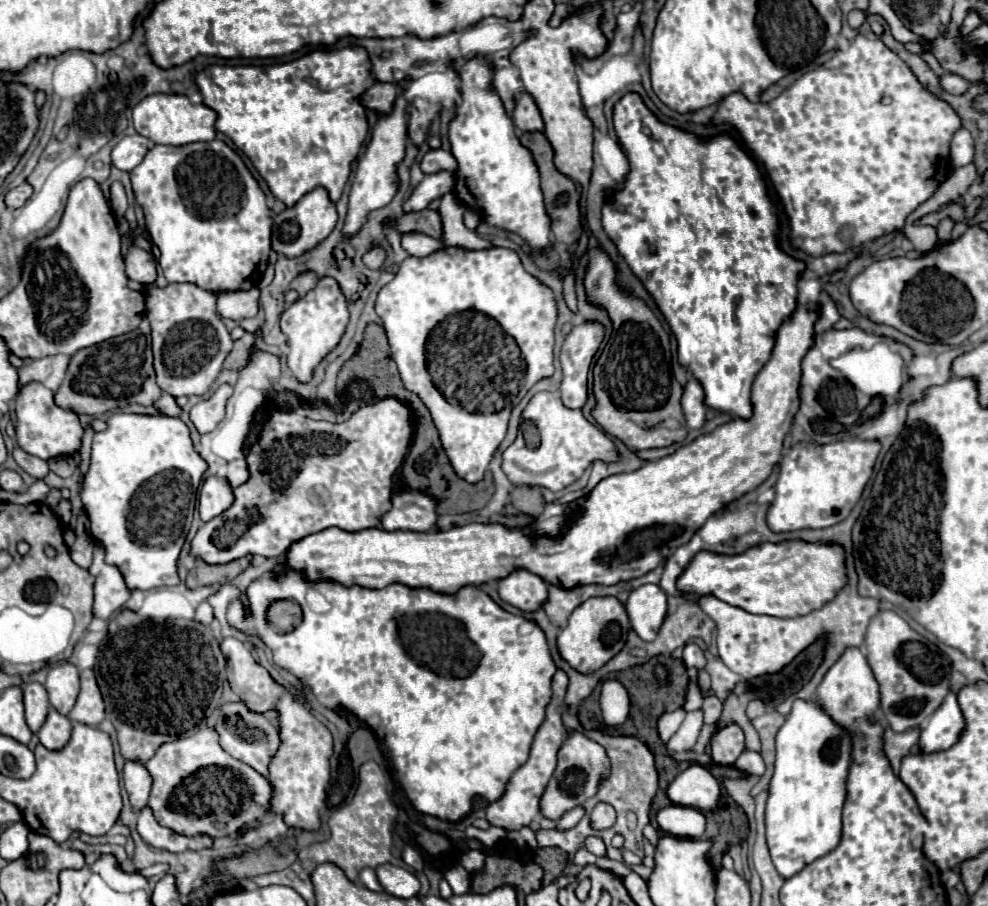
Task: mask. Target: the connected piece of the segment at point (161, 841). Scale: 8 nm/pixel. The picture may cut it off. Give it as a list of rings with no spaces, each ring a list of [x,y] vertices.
[[[144,808],[138,814],[138,834],[148,846],[162,848],[168,852],[184,852],[184,850],[204,850],[214,844],[214,840],[206,834],[202,836],[182,836],[170,828],[164,828],[156,822],[150,808]]]

